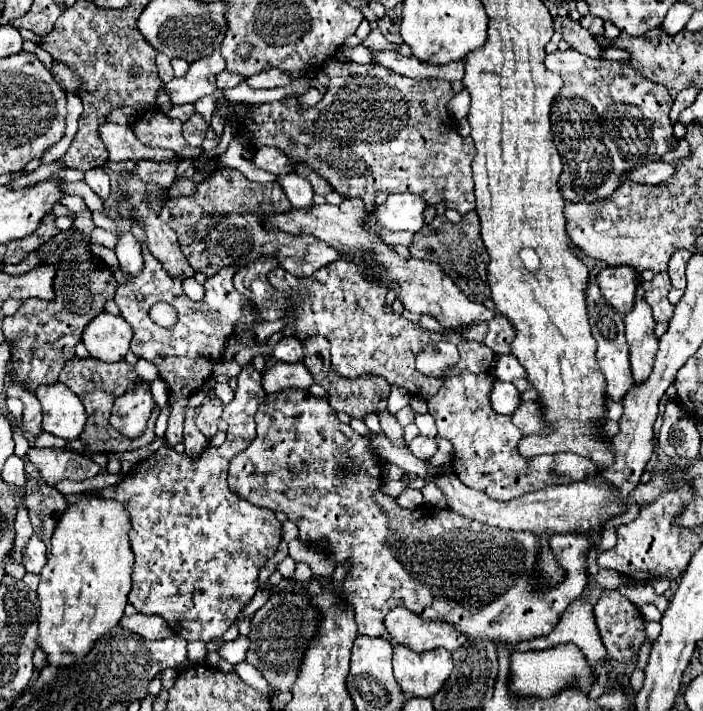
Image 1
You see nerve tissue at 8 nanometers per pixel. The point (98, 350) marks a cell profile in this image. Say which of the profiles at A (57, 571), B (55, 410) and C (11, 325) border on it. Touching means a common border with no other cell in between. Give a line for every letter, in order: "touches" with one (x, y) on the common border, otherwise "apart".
A: apart
B: apart
C: touches (90, 323)

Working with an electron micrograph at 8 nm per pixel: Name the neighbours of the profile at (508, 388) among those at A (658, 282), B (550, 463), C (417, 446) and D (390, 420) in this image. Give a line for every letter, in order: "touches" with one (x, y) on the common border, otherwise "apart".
A: apart
B: touches (491, 402)
C: apart
D: apart

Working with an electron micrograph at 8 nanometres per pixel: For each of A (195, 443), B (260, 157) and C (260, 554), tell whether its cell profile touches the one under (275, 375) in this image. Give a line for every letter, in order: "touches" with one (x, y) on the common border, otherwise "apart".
A: apart
B: apart
C: touches (262, 384)

